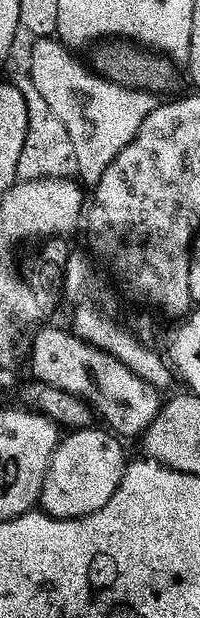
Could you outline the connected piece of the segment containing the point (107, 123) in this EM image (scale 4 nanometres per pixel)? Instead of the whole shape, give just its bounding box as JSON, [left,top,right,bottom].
[26,37,157,185]

